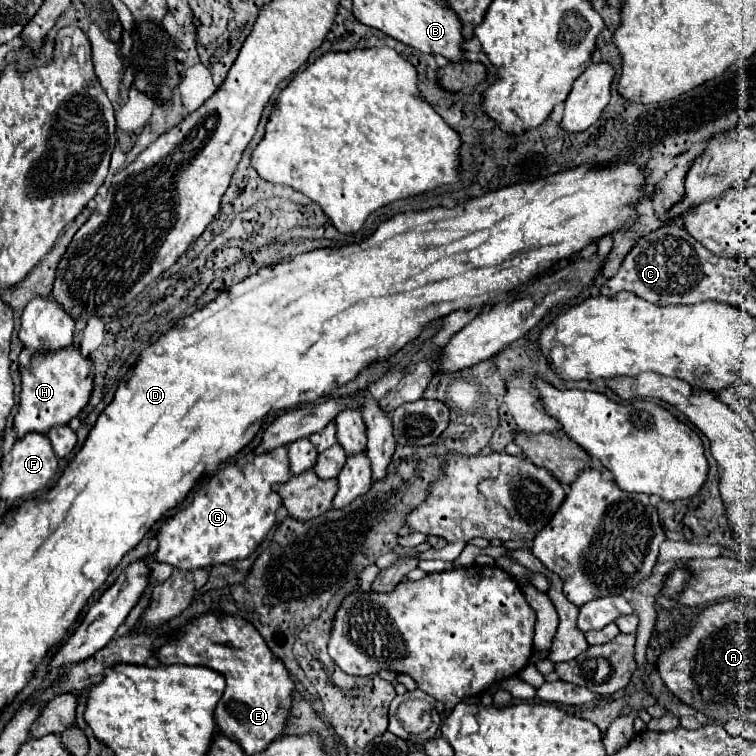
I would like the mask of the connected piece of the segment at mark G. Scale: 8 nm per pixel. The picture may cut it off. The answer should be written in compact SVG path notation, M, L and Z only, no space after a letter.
M286 448L268 454L256 454L252 464L228 464L206 486L196 492L193 502L162 524L158 534L158 562L172 564L178 570L210 568L212 564L228 564L248 558L264 542L276 524L276 510L282 506L272 484L290 478L290 460Z

